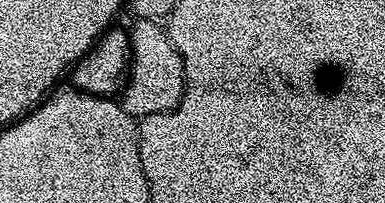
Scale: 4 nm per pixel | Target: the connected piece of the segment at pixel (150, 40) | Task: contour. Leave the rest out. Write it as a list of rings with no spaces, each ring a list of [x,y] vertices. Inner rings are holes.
[[[134,19],[132,21],[133,28],[128,29],[130,40],[131,59],[128,61],[127,79],[119,92],[119,103],[121,109],[128,116],[140,118],[142,116],[150,116],[151,114],[159,114],[160,112],[169,112],[177,106],[181,100],[181,95],[185,89],[185,63],[179,54],[179,50],[175,50],[175,46],[171,42],[168,32],[156,19]]]

